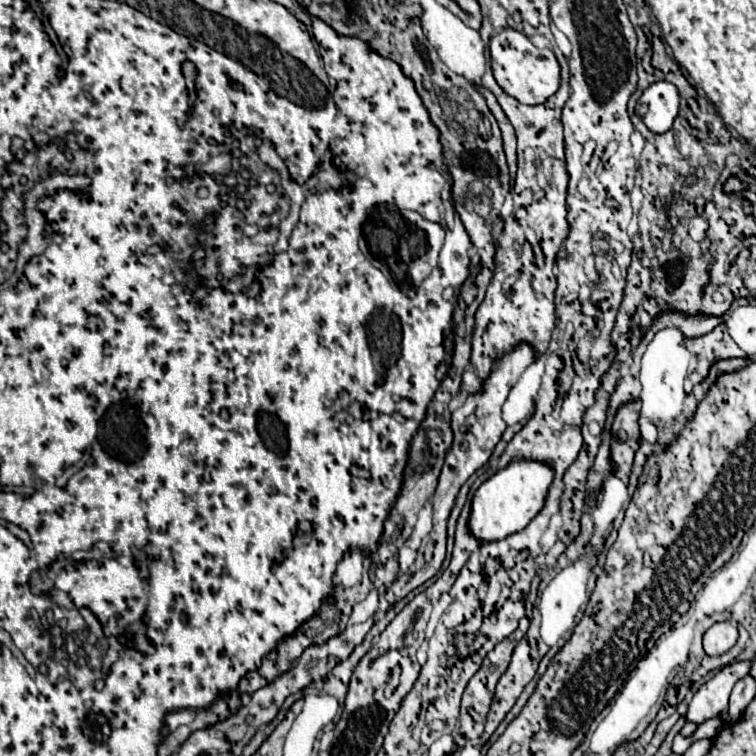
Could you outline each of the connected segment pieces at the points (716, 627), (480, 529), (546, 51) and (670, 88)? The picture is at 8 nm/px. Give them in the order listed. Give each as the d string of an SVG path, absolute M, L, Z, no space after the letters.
M717 622L703 636L703 648L709 656L725 654L737 642L737 626L733 622Z
M511 460L505 468L485 480L473 498L469 528L481 542L501 540L513 532L523 530L543 508L549 486L553 484L555 472L549 464L539 460Z
M499 34L491 36L491 68L495 74L497 84L513 98L517 98L521 104L543 104L547 98L551 98L559 88L559 62L551 48L537 48L531 40L499 40Z
M665 80L651 84L637 102L637 114L651 132L667 132L679 114L677 86Z

